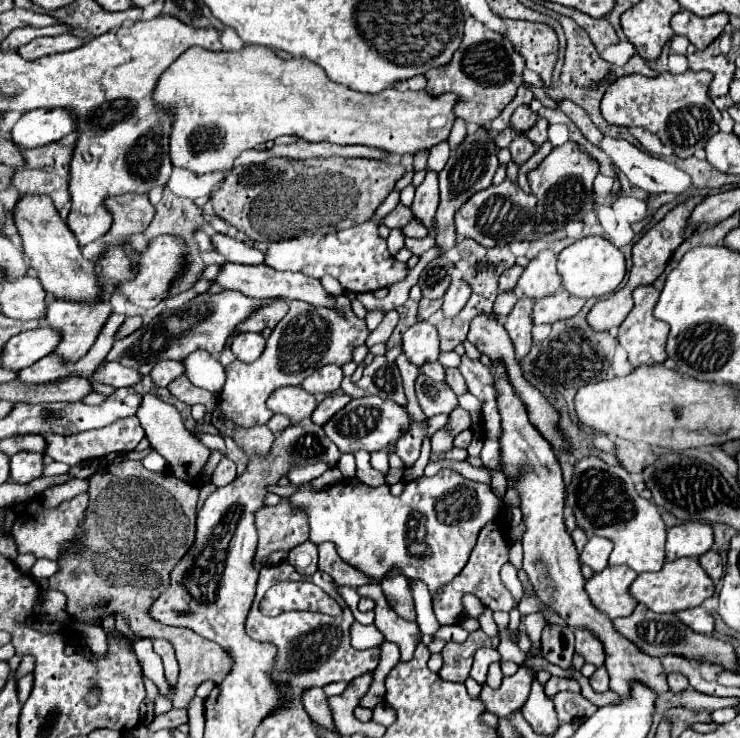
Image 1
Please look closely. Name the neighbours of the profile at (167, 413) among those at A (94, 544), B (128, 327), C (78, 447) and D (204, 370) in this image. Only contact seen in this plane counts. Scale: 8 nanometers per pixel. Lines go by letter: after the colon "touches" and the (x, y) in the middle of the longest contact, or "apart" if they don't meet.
A: touches (181, 478)
B: apart
C: touches (141, 425)
D: apart

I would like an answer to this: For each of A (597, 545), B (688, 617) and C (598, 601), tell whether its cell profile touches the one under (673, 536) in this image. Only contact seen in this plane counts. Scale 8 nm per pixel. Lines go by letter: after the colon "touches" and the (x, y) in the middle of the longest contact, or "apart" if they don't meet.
A: apart
B: apart
C: apart

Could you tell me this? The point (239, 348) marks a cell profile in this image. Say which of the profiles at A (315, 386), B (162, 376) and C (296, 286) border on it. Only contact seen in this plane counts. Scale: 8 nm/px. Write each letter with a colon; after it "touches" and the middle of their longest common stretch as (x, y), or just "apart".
A: apart
B: apart
C: apart

